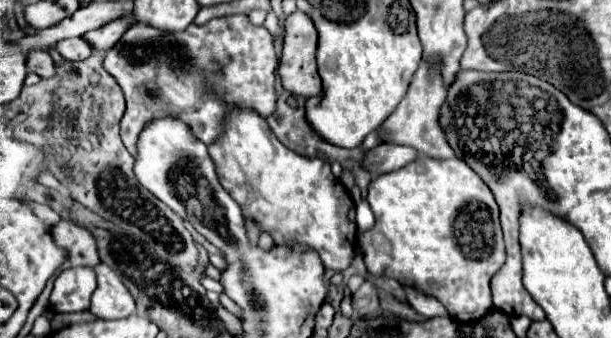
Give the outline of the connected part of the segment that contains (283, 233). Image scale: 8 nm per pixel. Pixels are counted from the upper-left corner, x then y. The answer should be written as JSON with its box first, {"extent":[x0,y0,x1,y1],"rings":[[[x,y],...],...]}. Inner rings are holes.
{"extent":[209,108,357,270],"rings":[[[233,108],[225,116],[225,132],[217,144],[209,144],[223,188],[241,204],[245,218],[253,218],[261,232],[271,234],[275,246],[307,246],[319,252],[329,270],[345,270],[353,262],[357,244],[355,204],[347,188],[331,174],[331,164],[305,158],[283,146],[269,124],[249,108]]]}

